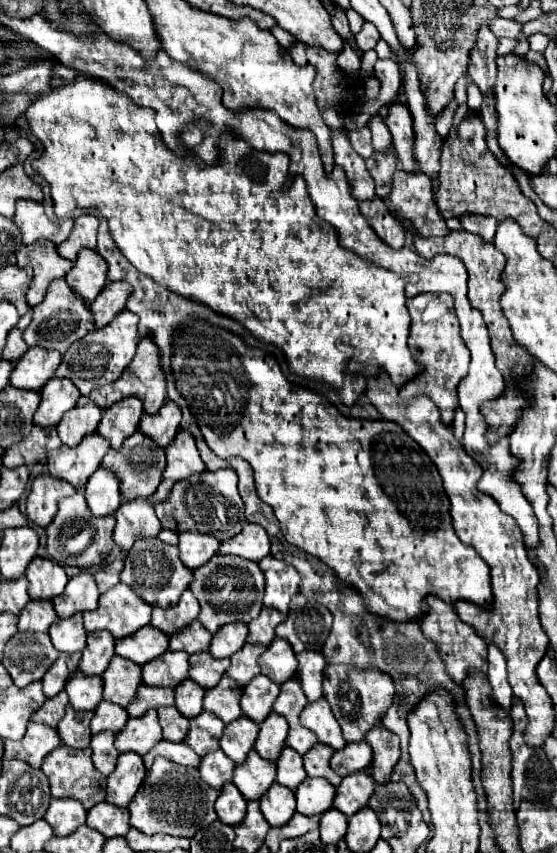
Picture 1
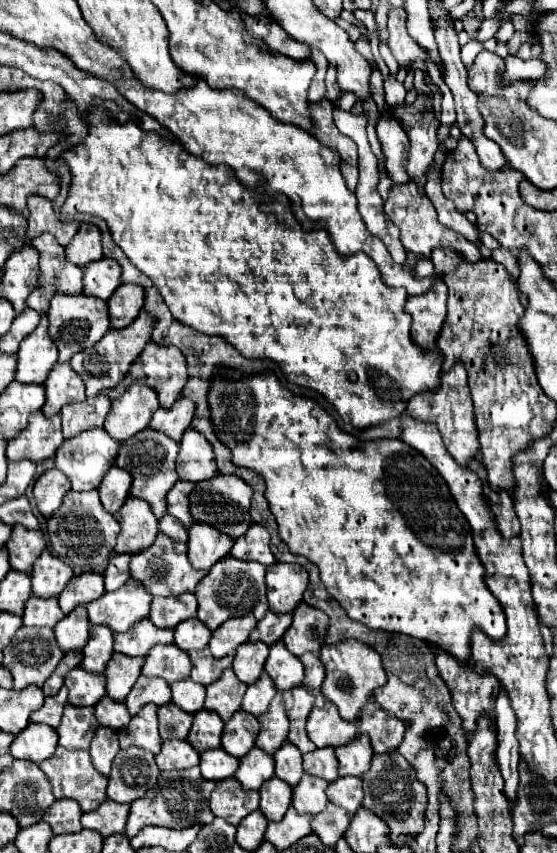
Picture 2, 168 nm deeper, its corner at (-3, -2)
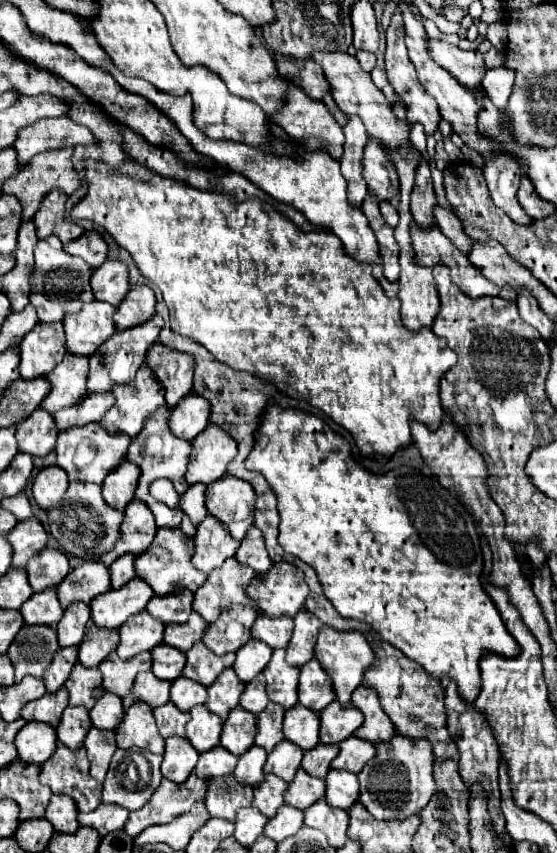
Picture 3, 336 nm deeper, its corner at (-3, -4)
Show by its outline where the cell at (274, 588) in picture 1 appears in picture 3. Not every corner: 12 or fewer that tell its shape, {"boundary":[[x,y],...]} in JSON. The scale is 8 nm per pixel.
{"boundary":[[288,564],[256,574],[248,594],[270,616],[294,618],[308,596]]}

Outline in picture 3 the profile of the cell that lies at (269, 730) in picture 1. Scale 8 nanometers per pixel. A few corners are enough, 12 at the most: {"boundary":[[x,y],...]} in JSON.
{"boundary":[[276,702],[256,716],[256,746],[266,752],[284,740],[284,708]]}

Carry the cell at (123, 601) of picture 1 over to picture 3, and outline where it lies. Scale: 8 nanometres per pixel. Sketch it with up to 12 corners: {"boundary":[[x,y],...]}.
{"boundary":[[144,580],[94,598],[98,626],[120,628],[142,612],[152,596]]}

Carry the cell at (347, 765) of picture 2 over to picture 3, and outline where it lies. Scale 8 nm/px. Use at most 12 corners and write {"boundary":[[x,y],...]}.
{"boundary":[[346,738],[332,768],[358,774],[376,754],[370,742]]}

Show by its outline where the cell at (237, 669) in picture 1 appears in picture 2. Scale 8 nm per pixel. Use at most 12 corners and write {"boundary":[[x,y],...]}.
{"boundary":[[244,642],[234,658],[236,676],[256,682],[268,658],[264,642]]}

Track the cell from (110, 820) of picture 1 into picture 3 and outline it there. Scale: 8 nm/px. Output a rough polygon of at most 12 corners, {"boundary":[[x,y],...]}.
{"boundary":[[100,804],[88,814],[78,814],[80,826],[106,836],[122,830],[128,810]]}

